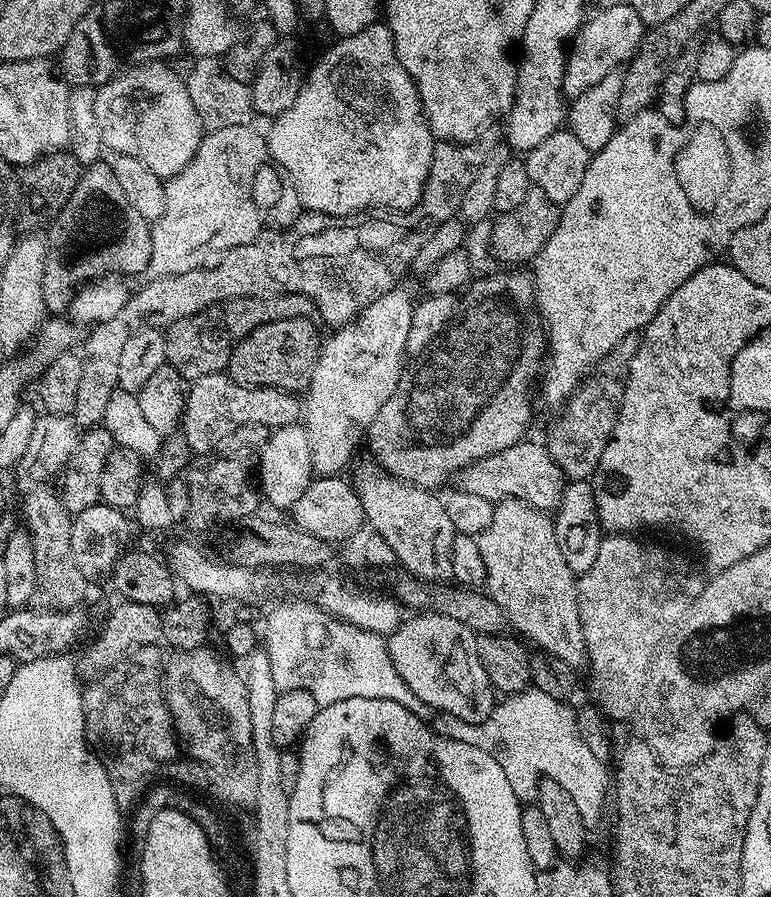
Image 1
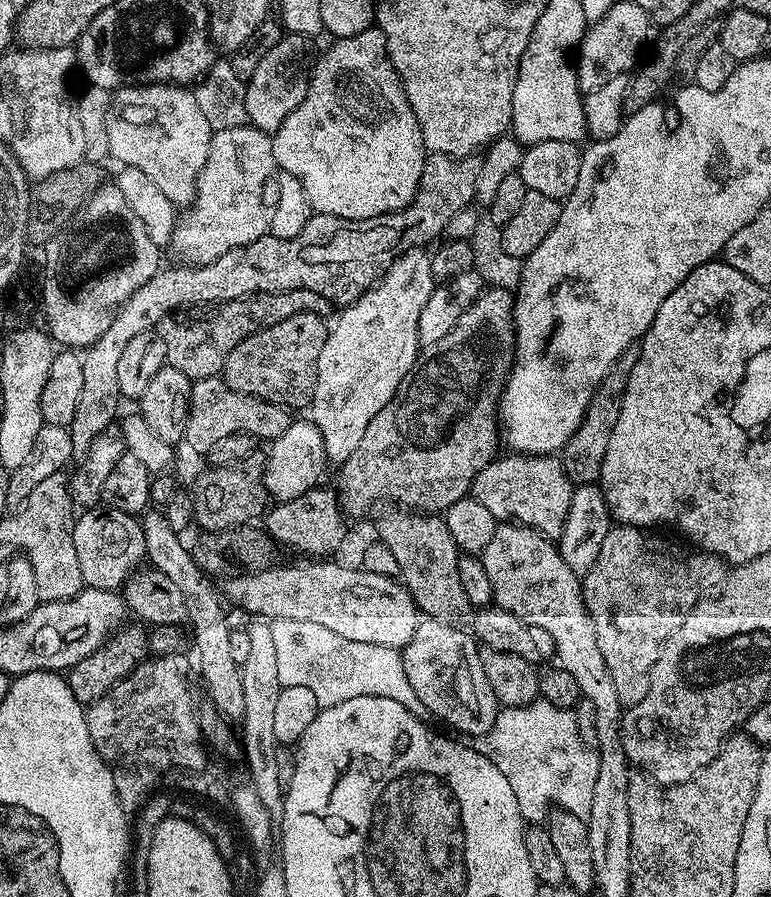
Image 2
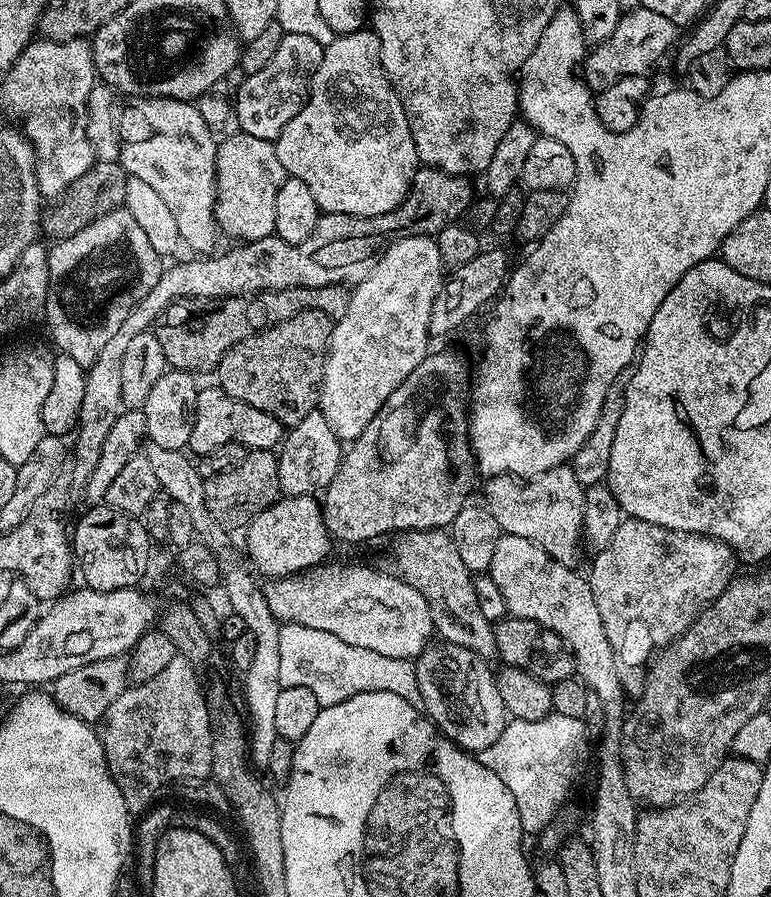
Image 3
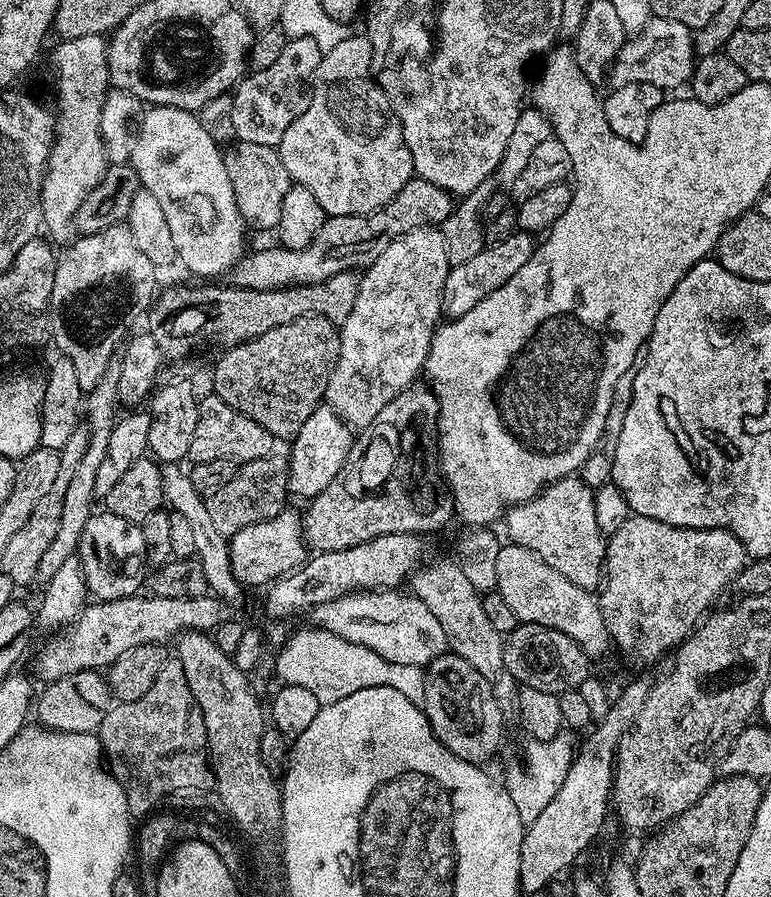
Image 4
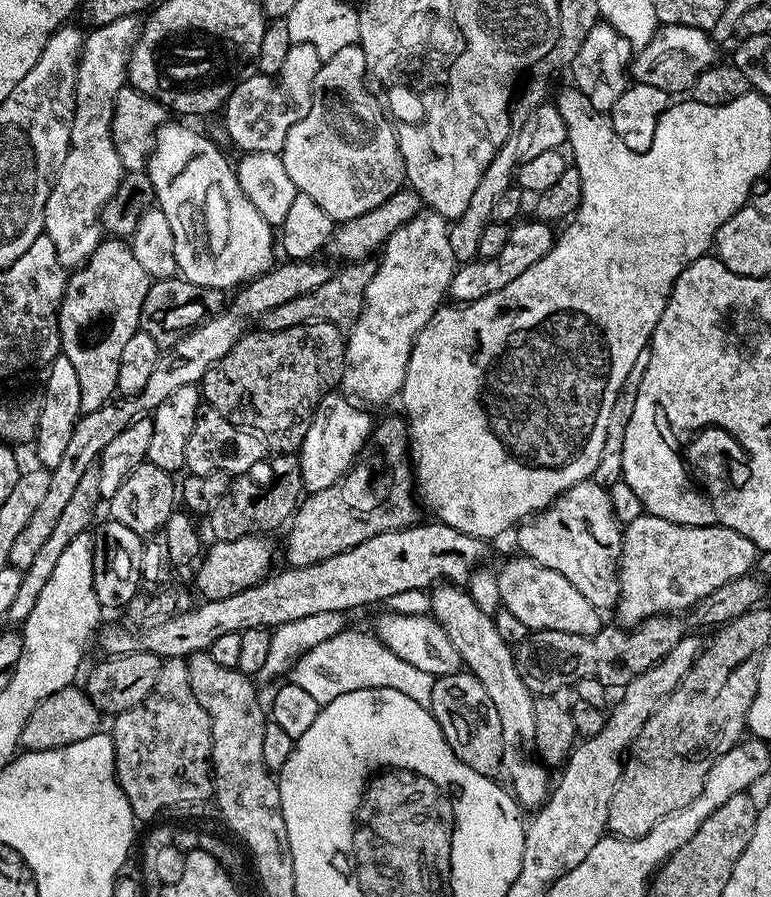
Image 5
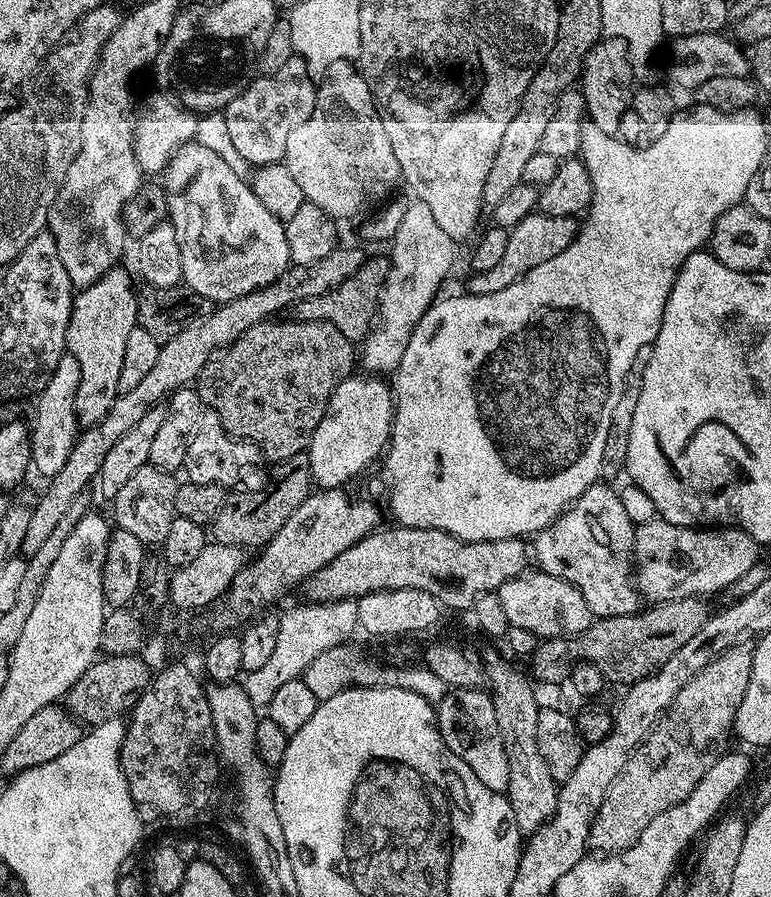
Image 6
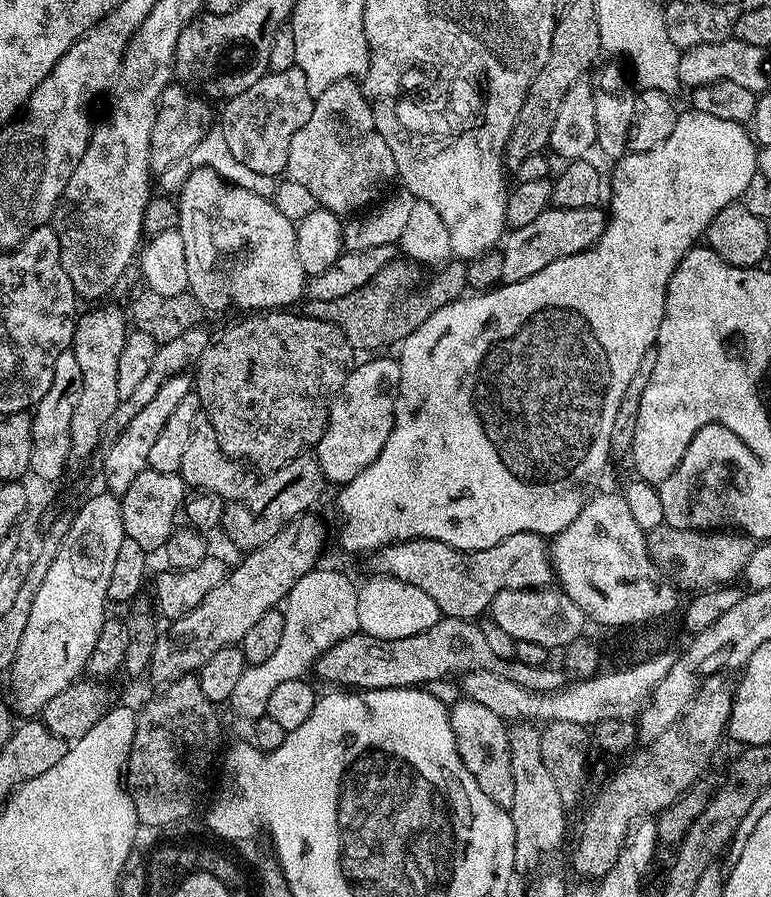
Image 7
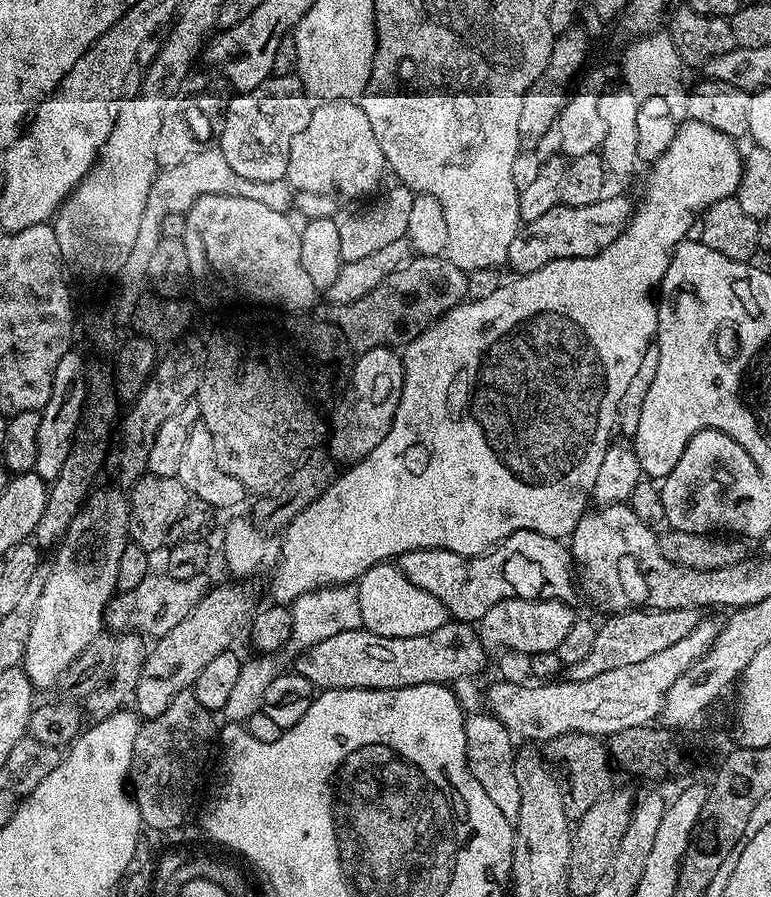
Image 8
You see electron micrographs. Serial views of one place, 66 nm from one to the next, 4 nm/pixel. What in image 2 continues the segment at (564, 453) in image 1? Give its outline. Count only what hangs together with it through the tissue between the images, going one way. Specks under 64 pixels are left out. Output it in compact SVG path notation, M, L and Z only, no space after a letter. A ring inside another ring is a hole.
M633 346L626 349L617 358L612 369L608 371L608 377L604 379L595 396L593 396L578 430L574 430L571 438L564 443L562 449L562 459L564 469L568 472L568 477L572 479L573 485L595 484L600 479L602 470L602 458L606 458L606 450L610 446L610 434L614 434L614 422L618 422L620 413L619 399L624 394L624 387L628 381L630 370L634 370L634 362L638 362L639 347Z

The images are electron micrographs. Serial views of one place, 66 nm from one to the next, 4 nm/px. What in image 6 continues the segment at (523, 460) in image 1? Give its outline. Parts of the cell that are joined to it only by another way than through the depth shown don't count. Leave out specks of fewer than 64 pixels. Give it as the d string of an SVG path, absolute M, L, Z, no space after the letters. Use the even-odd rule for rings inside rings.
M604 482L591 484L569 508L541 532L535 533L530 548L539 571L550 574L554 578L562 578L570 582L586 598L586 606L590 606L593 617L628 616L631 612L639 612L642 608L640 589L636 587L634 575L634 534L636 525L626 514L619 491Z

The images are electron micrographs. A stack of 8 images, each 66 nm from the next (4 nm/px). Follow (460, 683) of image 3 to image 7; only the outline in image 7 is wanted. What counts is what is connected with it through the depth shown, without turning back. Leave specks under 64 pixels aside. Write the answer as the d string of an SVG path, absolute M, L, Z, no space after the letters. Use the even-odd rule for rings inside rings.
M461 698L457 704L451 705L448 717L454 730L458 754L466 770L474 774L474 782L478 782L482 794L486 794L490 802L511 809L514 802L514 774L510 770L509 725L498 714L494 714L494 710L482 706L482 702L467 698Z

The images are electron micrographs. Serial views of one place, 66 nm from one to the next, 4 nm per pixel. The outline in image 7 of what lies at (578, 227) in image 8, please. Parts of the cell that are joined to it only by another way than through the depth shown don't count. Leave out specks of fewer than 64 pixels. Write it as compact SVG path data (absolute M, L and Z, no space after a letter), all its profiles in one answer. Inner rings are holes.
M550 206L534 222L521 228L513 228L507 233L502 244L502 276L505 284L522 282L522 278L530 278L530 274L538 274L538 270L550 266L550 262L558 262L558 258L573 256L592 248L602 238L604 228L608 224L605 209L594 208L557 208Z

